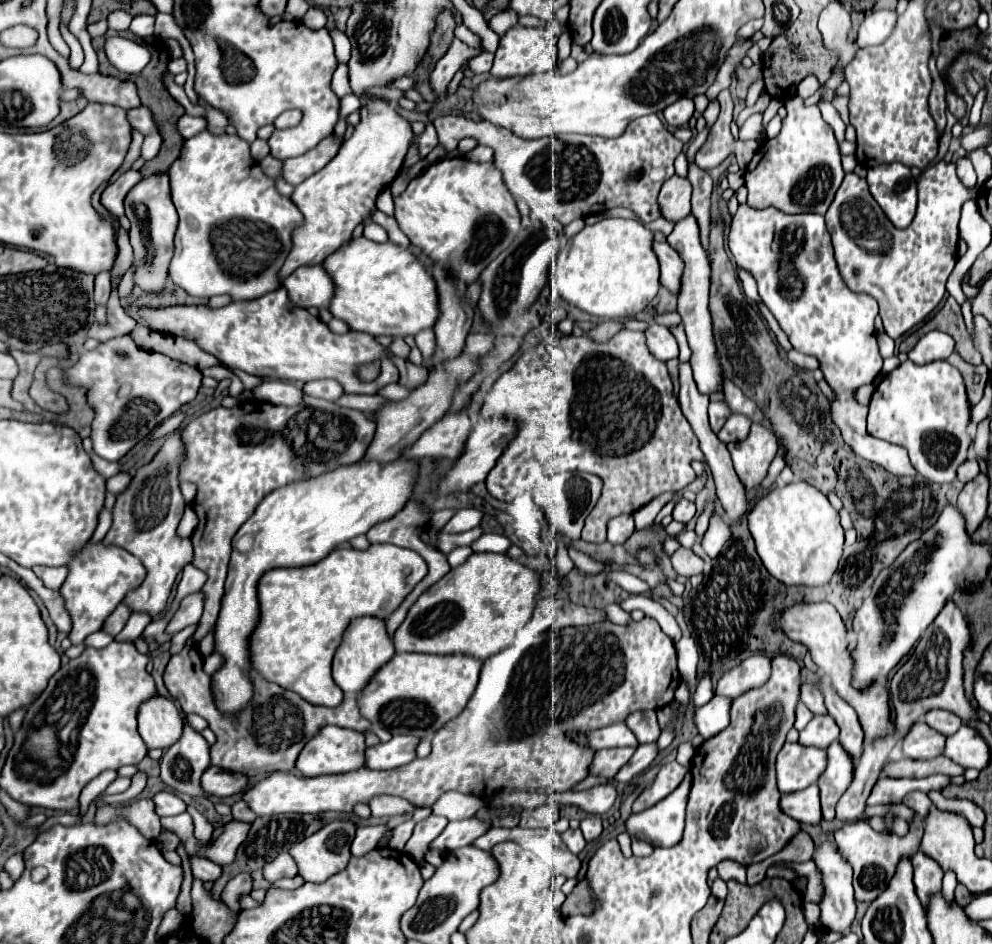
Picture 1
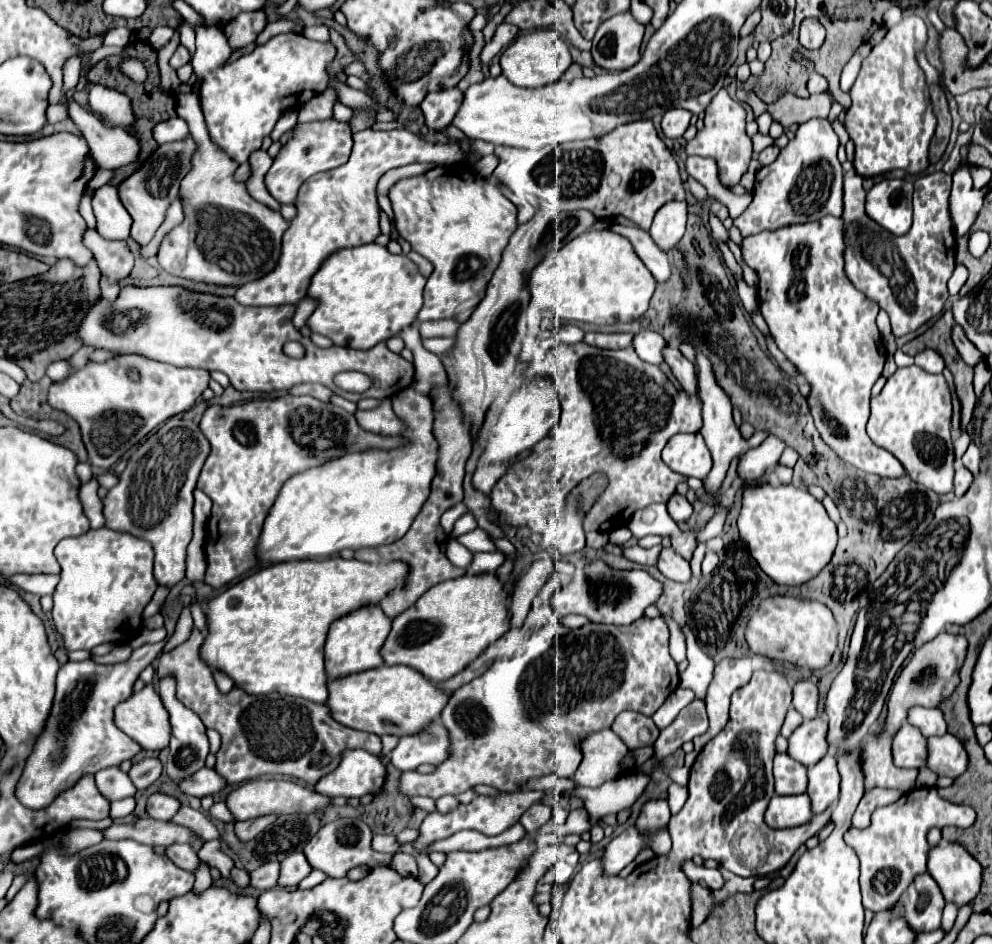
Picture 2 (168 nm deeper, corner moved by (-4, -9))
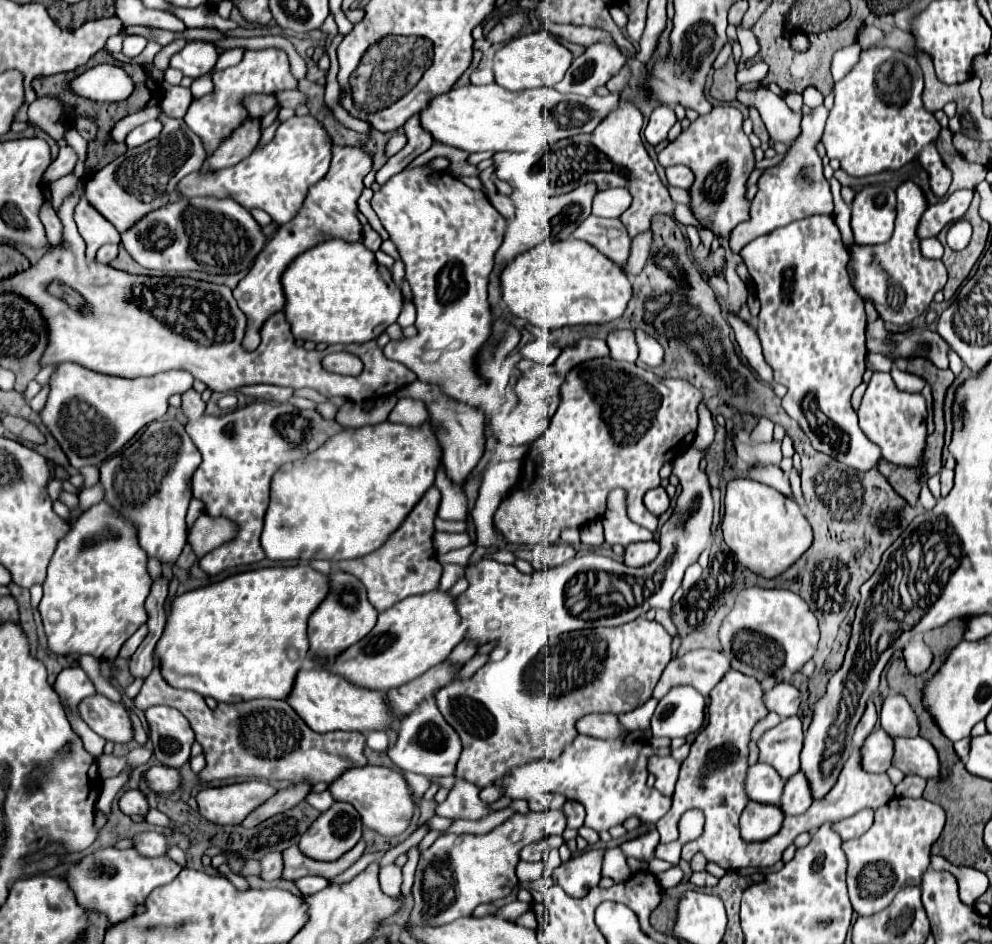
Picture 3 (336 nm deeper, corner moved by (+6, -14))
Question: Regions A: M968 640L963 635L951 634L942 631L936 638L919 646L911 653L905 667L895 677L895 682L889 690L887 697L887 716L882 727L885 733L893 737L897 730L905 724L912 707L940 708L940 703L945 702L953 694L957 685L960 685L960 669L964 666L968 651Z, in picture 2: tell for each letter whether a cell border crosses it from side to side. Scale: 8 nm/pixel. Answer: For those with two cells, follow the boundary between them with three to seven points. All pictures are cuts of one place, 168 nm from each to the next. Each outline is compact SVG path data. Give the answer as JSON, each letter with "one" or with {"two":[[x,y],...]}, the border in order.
{"A":"one"}

